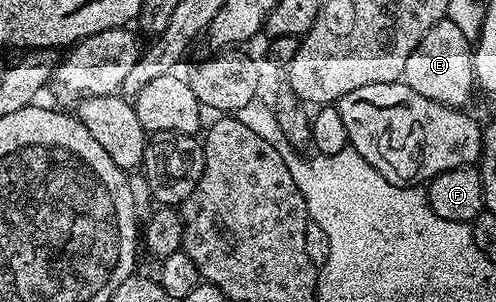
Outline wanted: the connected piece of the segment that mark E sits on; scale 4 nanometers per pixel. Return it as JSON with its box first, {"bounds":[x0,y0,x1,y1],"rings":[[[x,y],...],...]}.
{"bounds":[401,20,476,107],"rings":[[[442,20],[424,35],[419,45],[404,66],[401,81],[416,95],[424,95],[424,99],[432,99],[441,105],[466,107],[470,96],[476,93],[474,80],[474,54],[472,43],[461,33],[456,23]]]}

